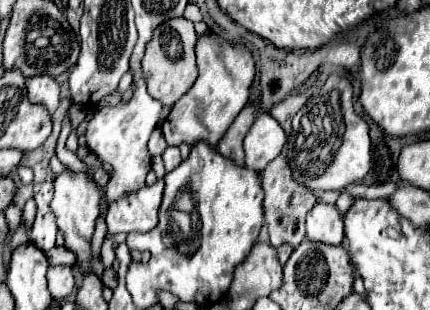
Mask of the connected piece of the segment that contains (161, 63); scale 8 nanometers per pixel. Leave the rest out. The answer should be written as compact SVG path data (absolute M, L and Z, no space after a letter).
M177 17L177 19L169 19L167 23L167 29L173 29L179 39L181 39L181 45L183 45L183 53L179 59L171 61L167 59L165 51L163 51L162 44L162 34L163 29L157 29L153 35L153 38L146 45L145 55L143 55L143 61L141 61L141 71L143 71L143 77L145 77L145 83L147 83L147 89L149 93L161 101L164 106L173 107L173 103L183 97L191 85L195 83L197 79L197 65L195 65L195 39L197 39L197 33L193 29L193 23L183 19L183 17Z

